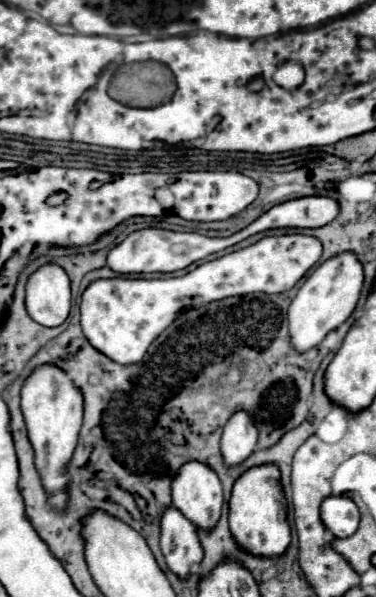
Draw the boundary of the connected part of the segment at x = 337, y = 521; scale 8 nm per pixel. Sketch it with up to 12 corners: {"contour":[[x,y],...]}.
{"contour":[[330,495],[320,509],[336,537],[358,529],[360,513],[350,497]]}

